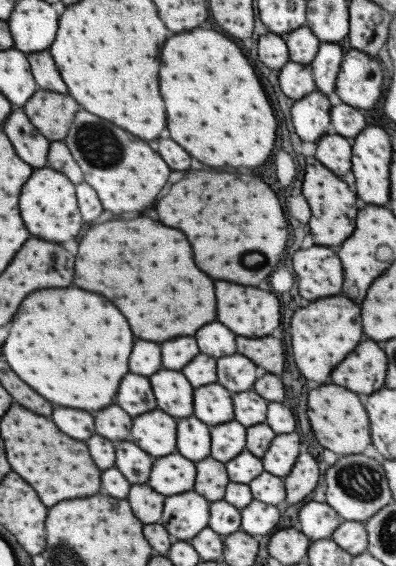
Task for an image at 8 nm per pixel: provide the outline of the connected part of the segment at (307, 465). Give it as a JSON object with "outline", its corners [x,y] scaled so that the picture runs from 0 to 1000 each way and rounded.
{"outline":[[[775,797],[747,809],[732,834],[717,843],[720,885],[727,892],[760,887],[803,848],[803,816]]]}

